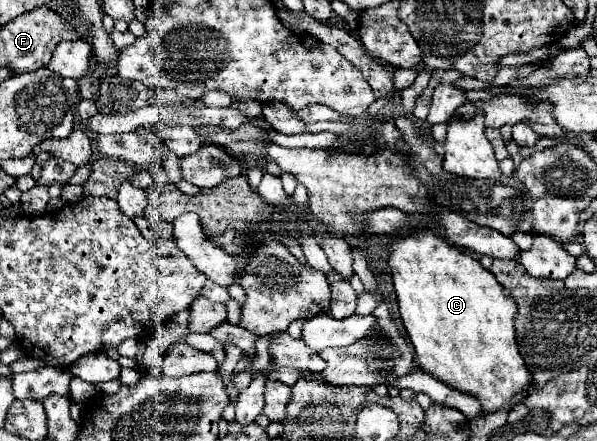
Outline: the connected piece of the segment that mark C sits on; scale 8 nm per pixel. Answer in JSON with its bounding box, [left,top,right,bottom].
[389,231,533,413]

